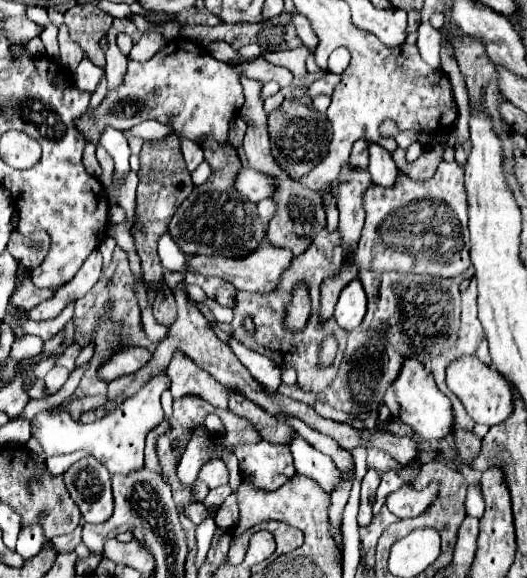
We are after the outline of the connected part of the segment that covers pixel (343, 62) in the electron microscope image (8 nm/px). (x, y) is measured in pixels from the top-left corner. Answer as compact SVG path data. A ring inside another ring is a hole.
M335 49L333 55L329 57L329 71L339 75L343 69L349 67L349 59L351 59L351 55L347 49Z

